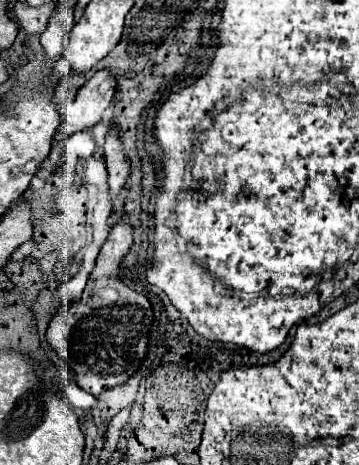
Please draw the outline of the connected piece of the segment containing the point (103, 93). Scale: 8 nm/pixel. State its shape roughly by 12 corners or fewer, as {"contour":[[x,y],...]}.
{"contour":[[108,70],[96,72],[62,118],[66,134],[92,128],[116,94]]}

